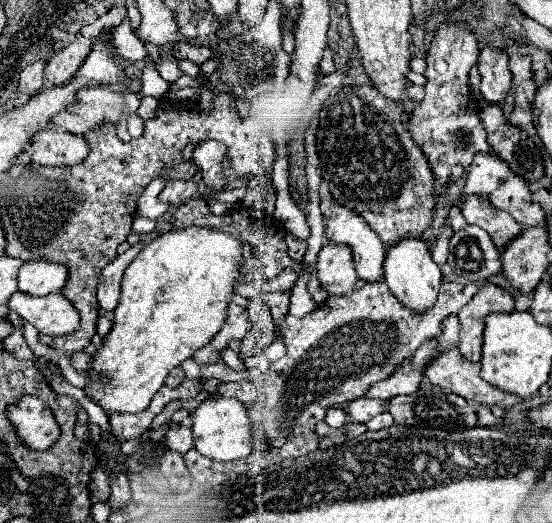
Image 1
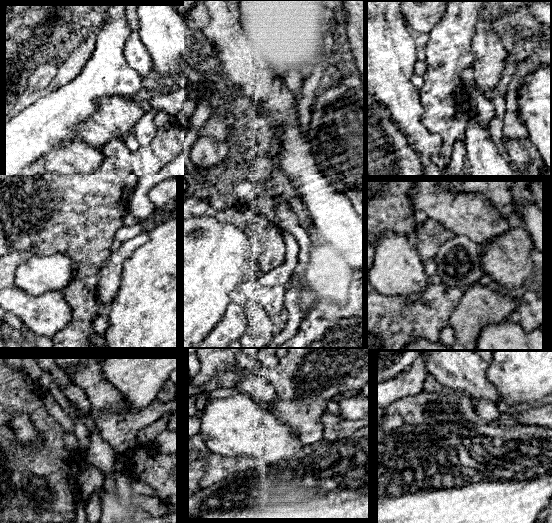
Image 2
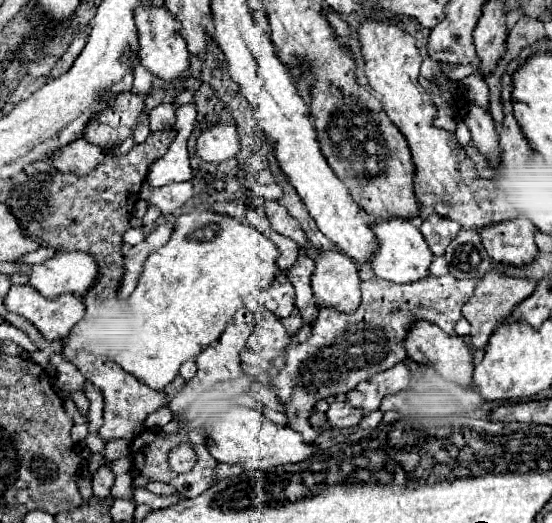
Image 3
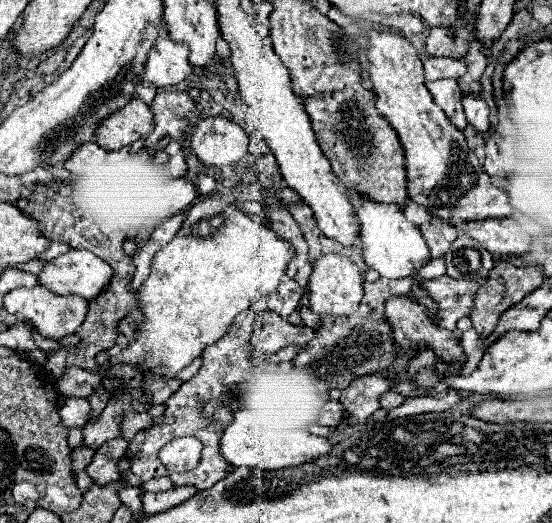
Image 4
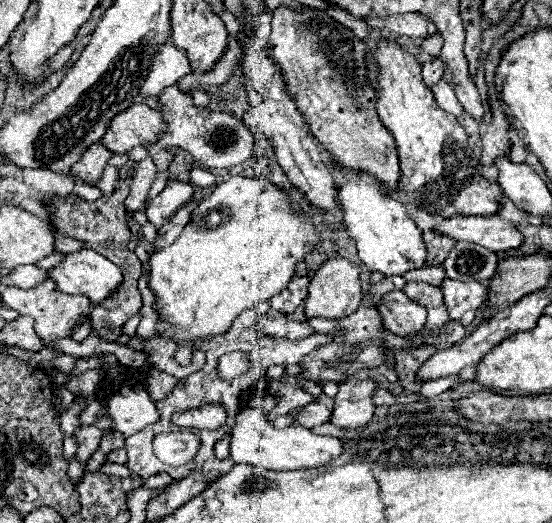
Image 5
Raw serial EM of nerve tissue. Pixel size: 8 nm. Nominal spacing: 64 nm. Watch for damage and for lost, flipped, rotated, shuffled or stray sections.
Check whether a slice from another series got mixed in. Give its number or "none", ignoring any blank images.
none

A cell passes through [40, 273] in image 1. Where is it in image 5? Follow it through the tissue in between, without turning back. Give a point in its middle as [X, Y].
[88, 273]

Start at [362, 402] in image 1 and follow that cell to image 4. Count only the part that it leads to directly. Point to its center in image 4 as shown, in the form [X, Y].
[332, 414]

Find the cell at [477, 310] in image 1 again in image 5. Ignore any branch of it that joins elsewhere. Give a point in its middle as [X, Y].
[518, 277]

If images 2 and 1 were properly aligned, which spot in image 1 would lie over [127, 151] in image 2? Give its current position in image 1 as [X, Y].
[121, 145]

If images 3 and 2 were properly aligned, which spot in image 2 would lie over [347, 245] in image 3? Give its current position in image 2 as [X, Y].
[340, 242]

